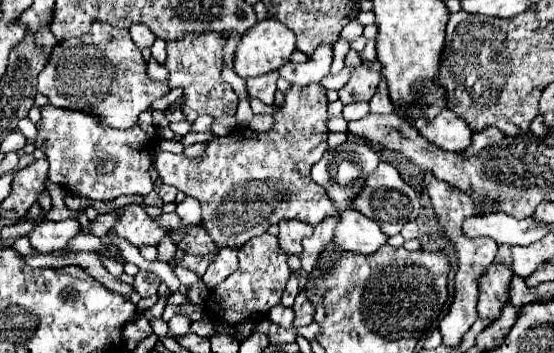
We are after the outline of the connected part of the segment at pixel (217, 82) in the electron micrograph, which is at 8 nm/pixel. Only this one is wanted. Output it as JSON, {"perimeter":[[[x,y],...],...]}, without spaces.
{"perimeter":[[[183,34],[179,42],[167,44],[165,68],[169,70],[169,88],[183,88],[181,110],[189,122],[197,116],[209,114],[213,118],[235,114],[239,98],[233,88],[221,78],[223,68],[223,44],[225,40],[219,34]]]}

